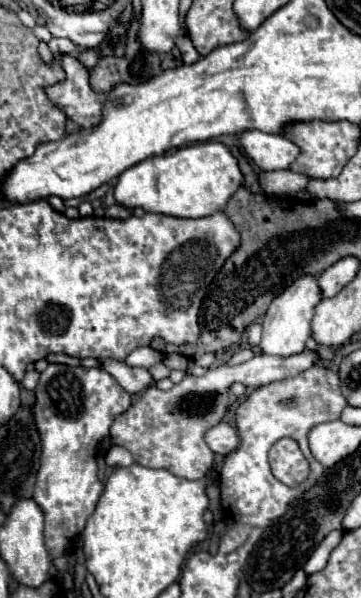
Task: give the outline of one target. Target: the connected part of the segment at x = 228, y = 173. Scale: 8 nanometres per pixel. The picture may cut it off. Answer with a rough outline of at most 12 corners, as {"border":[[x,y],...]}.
{"border":[[218,141],[126,169],[126,209],[208,217],[242,185]]}

